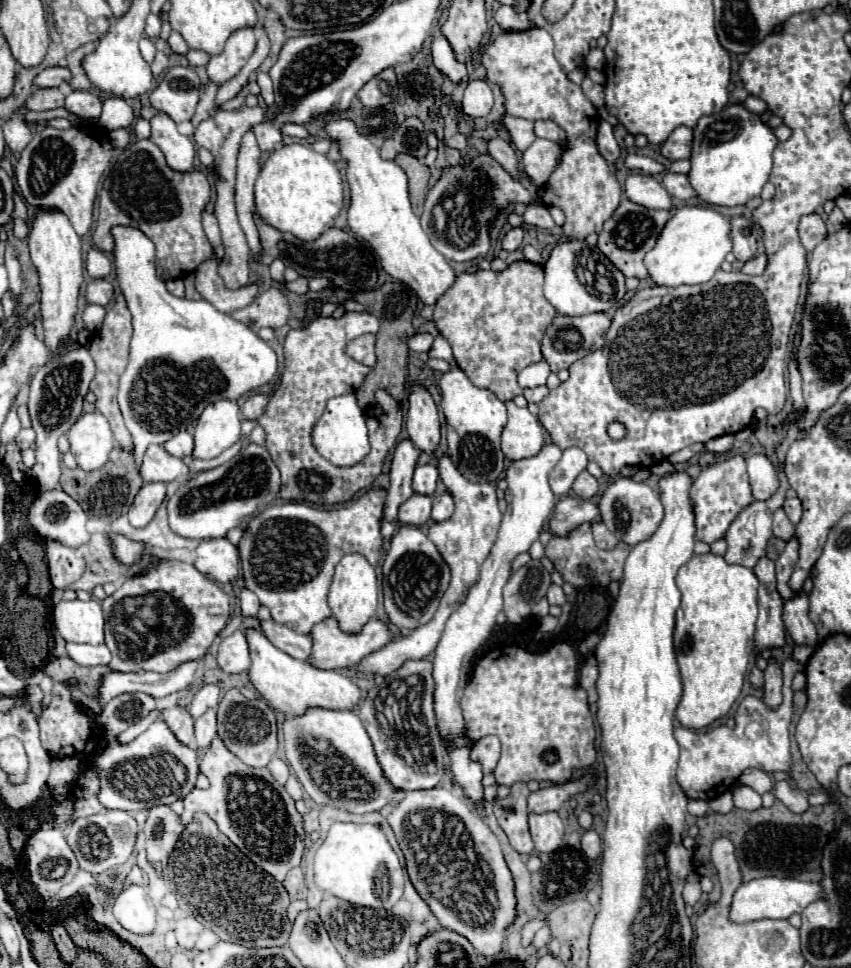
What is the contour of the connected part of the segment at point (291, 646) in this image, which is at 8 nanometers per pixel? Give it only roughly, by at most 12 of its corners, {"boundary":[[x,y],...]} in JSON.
{"boundary":[[274,620],[260,622],[266,638],[298,660],[312,654],[312,638]]}

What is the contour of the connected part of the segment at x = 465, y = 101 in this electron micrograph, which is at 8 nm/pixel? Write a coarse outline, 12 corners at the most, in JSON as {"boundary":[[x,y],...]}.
{"boundary":[[472,80],[462,98],[470,118],[488,116],[492,90],[484,80]]}

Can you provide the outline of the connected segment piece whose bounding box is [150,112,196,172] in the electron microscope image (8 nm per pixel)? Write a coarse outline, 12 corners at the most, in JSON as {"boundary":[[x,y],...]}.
{"boundary":[[158,112],[150,140],[176,172],[194,166],[194,144]]}

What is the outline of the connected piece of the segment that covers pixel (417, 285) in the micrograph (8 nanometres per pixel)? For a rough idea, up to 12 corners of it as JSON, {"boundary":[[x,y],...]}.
{"boundary":[[352,120],[348,162],[348,226],[432,306],[456,282],[408,200],[404,170]]}

